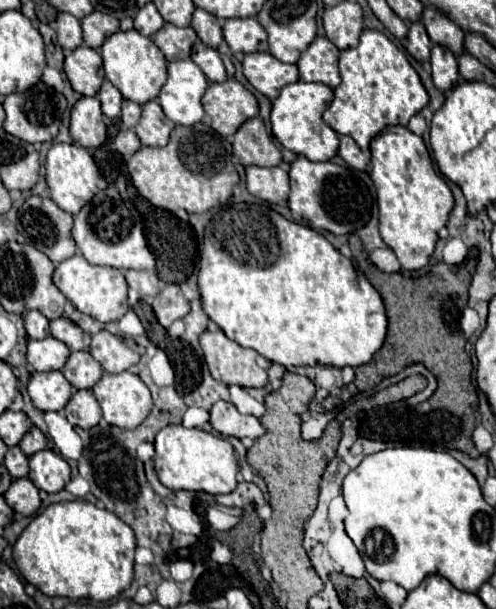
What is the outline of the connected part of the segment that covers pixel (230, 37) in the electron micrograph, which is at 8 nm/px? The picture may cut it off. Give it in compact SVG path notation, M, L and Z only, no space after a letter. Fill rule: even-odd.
M256 17L226 19L224 39L234 53L268 51L268 35Z

